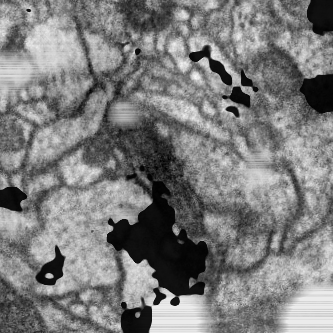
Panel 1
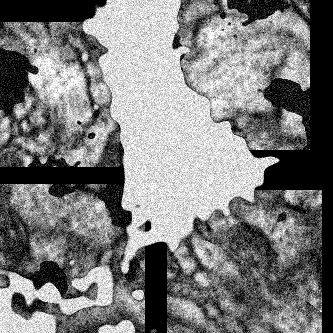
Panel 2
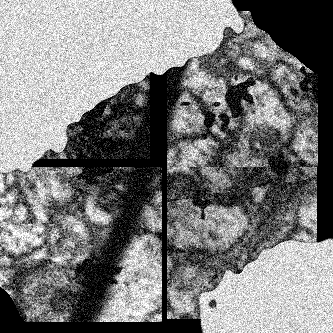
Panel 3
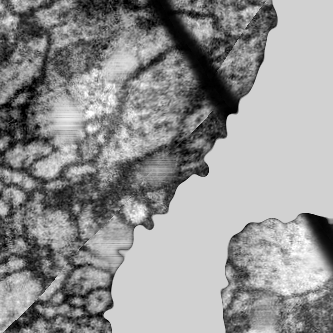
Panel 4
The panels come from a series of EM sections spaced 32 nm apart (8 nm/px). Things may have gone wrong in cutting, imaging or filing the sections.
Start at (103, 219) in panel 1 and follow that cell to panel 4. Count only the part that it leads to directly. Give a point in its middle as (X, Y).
(282, 249)

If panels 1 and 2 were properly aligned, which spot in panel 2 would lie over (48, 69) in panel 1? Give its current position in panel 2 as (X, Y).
(49, 101)

